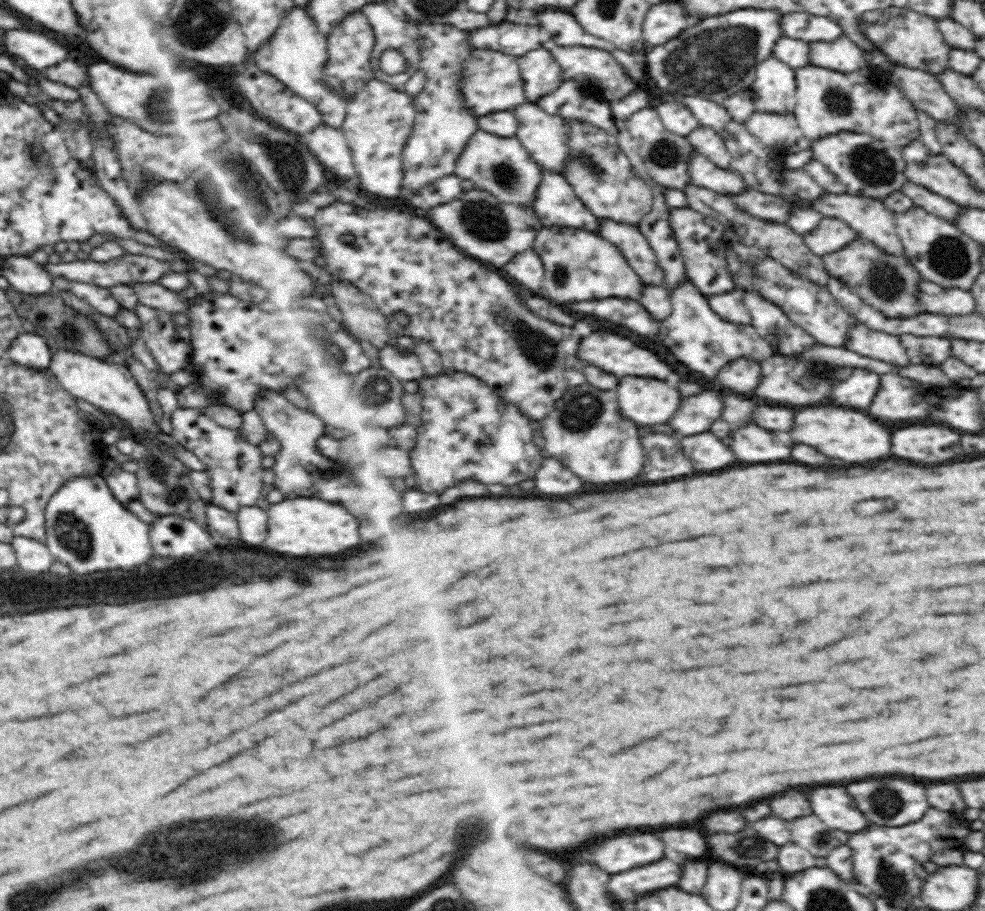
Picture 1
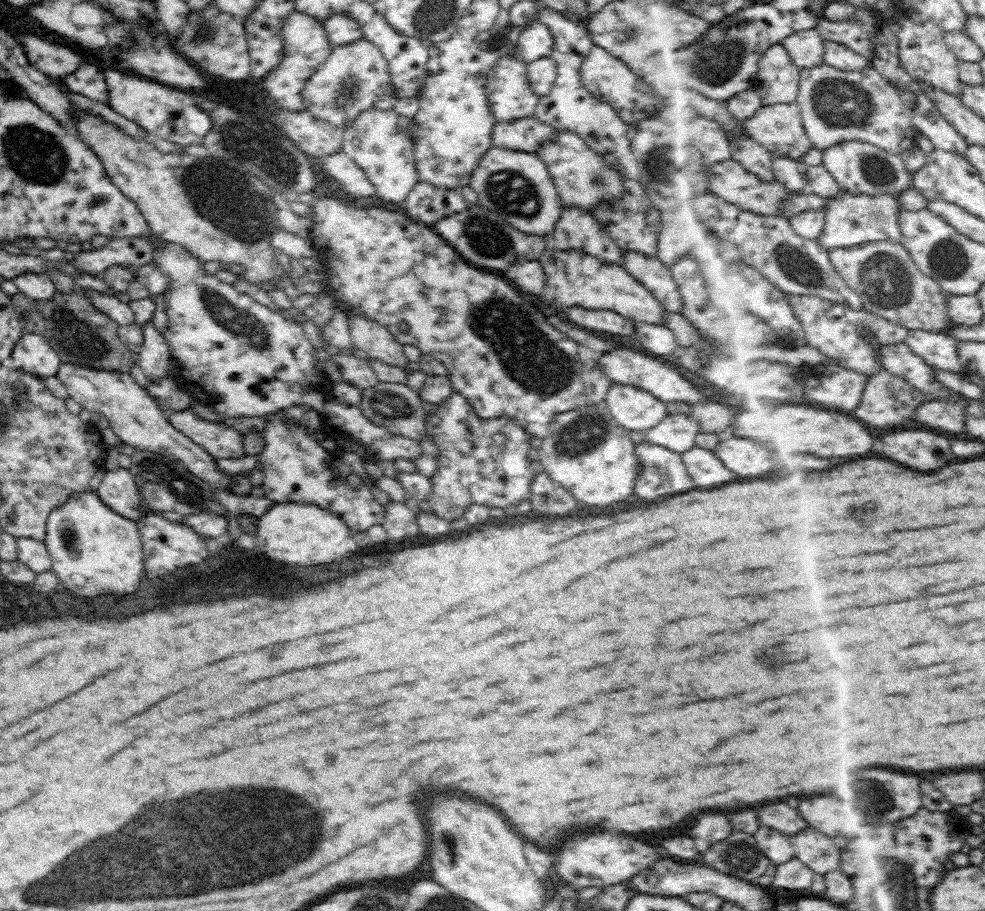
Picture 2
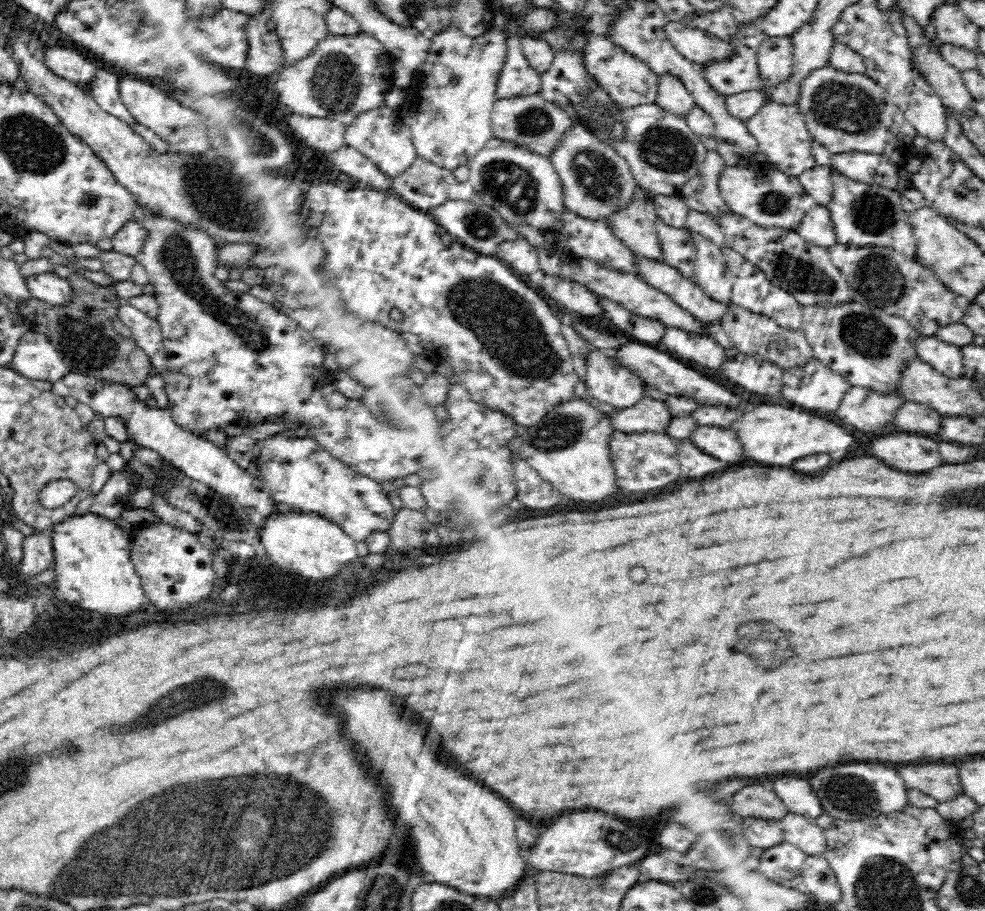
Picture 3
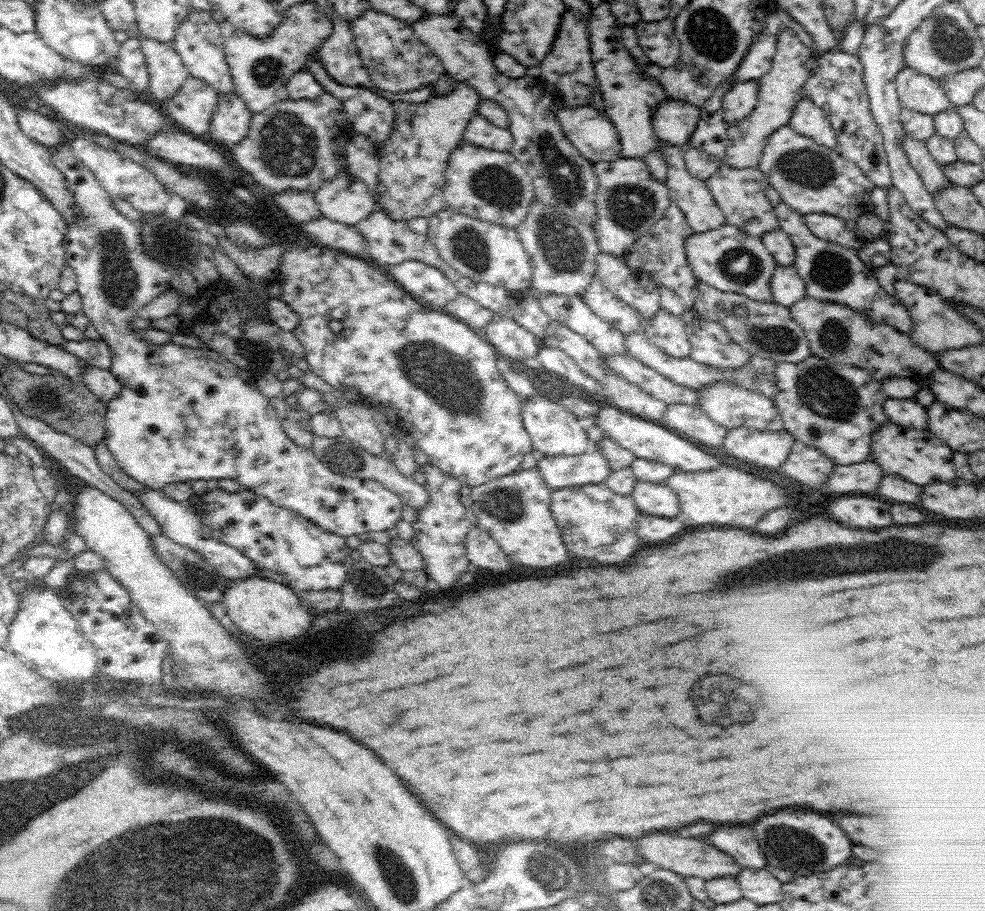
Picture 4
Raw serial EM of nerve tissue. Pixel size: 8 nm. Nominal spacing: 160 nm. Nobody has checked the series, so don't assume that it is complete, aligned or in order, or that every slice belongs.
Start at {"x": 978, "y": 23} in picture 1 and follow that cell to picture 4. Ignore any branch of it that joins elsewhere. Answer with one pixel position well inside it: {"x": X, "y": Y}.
{"x": 979, "y": 127}

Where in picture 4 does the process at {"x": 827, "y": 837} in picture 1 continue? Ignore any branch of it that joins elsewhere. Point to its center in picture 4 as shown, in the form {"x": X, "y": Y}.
{"x": 760, "y": 886}

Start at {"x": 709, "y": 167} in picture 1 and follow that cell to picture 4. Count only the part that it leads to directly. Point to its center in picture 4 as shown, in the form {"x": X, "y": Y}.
{"x": 727, "y": 259}

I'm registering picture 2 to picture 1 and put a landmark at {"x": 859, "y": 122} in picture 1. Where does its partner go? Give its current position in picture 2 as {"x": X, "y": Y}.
{"x": 860, "y": 122}

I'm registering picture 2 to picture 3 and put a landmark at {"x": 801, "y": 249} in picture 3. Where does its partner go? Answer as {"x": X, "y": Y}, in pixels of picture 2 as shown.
{"x": 803, "y": 248}

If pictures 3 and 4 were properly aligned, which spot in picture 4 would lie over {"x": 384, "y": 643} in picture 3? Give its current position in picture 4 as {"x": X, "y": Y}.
{"x": 336, "y": 691}

